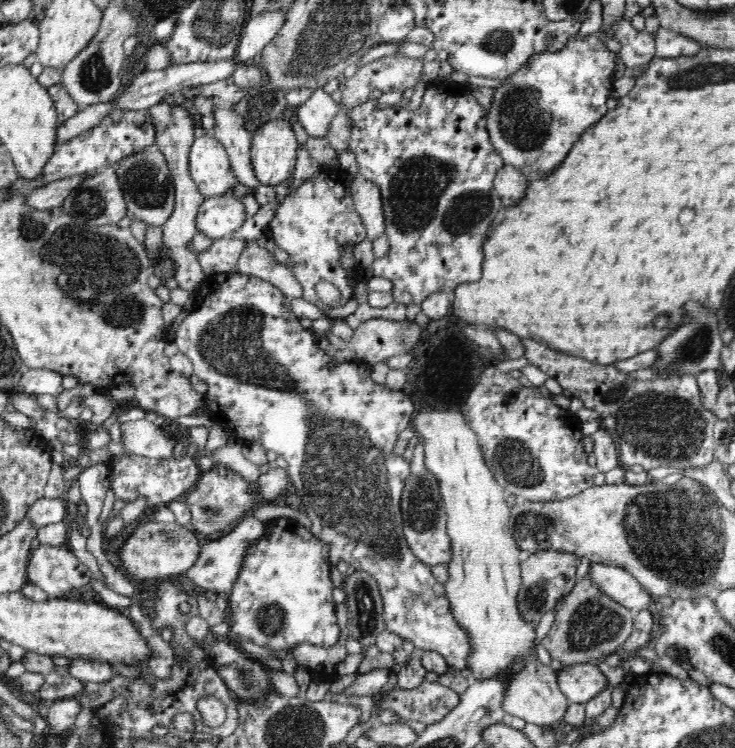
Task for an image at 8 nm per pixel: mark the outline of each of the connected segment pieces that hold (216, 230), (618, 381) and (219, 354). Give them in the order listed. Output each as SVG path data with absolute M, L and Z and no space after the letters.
M228 192L204 200L196 216L196 228L212 240L228 238L245 220L246 210L241 199Z
M522 340L521 343L525 346L524 357L527 358L528 364L538 367L548 377L556 379L563 389L564 396L570 399L579 398L586 408L598 412L602 418L600 427L612 437L618 450L619 462L625 469L634 464L640 464L646 472L660 466L704 468L710 464L714 457L713 428L718 418L712 410L706 409L702 404L700 388L694 375L674 373L672 377L635 380L629 378L628 373L618 371L613 364L601 365L583 358L570 358L534 340Z
M239 271L219 273L216 275L206 274L205 279L196 290L195 308L189 316L184 318L182 324L176 329L172 342L179 348L179 352L185 354L193 364L193 374L208 385L208 391L204 394L204 413L218 425L231 428L240 438L246 442L256 442L265 450L276 452L287 462L287 473L292 482L292 489L304 504L304 512L312 521L311 531L318 539L330 545L331 562L334 566L339 560L348 562L351 570L363 570L373 576L378 583L379 591L383 600L385 628L398 634L403 639L411 640L416 648L424 651L436 651L446 659L449 667L467 672L467 656L470 650L469 634L456 622L450 610L449 600L445 593L445 585L437 582L432 574L431 567L418 560L408 546L403 533L403 519L401 512L401 494L405 485L406 477L409 476L410 462L406 462L402 456L394 454L394 446L398 442L398 434L408 428L412 423L412 416L416 412L416 406L410 394L403 389L392 390L385 383L376 384L371 378L372 366L364 361L354 360L343 363L335 362L330 368L328 363L332 359L324 350L318 347L318 336L310 329L300 325L300 320L292 312L290 300L284 297L282 291L276 286L261 280L260 278L241 274Z

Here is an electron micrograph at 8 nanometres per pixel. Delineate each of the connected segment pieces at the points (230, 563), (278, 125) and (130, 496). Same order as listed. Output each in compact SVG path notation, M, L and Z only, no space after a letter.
M251 514L240 519L223 535L204 539L201 544L201 554L196 564L186 571L186 576L206 594L230 592L243 567L247 548L265 535L266 527L269 527L269 523L260 522Z
M284 118L267 122L252 133L250 158L262 185L286 182L294 174L298 142L292 124Z
M133 453L133 455L113 456L110 461L109 472L110 476L112 476L110 487L112 492L114 492L115 498L124 502L134 502L138 498L146 498L147 507L145 515L147 516L147 510L166 504L174 499L183 499L186 493L195 488L196 482L198 482L198 478L202 473L198 465L196 465L195 458L188 457L187 455L178 460L174 455L170 458L148 458L137 455L136 453Z

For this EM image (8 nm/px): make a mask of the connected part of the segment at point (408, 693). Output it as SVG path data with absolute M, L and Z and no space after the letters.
M424 681L412 690L398 686L383 696L378 710L392 710L402 719L418 720L426 725L438 724L458 704L459 694L439 681Z

